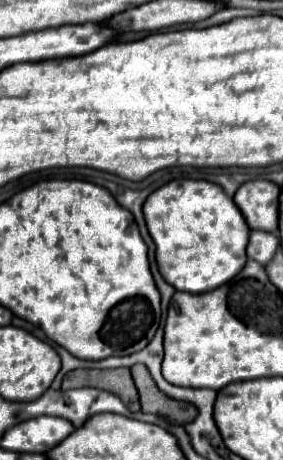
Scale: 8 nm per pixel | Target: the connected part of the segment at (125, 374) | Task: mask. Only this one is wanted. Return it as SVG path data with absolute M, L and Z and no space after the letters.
M78 369L66 375L66 389L72 387L96 387L104 389L124 401L130 411L140 411L138 391L134 387L130 369Z

